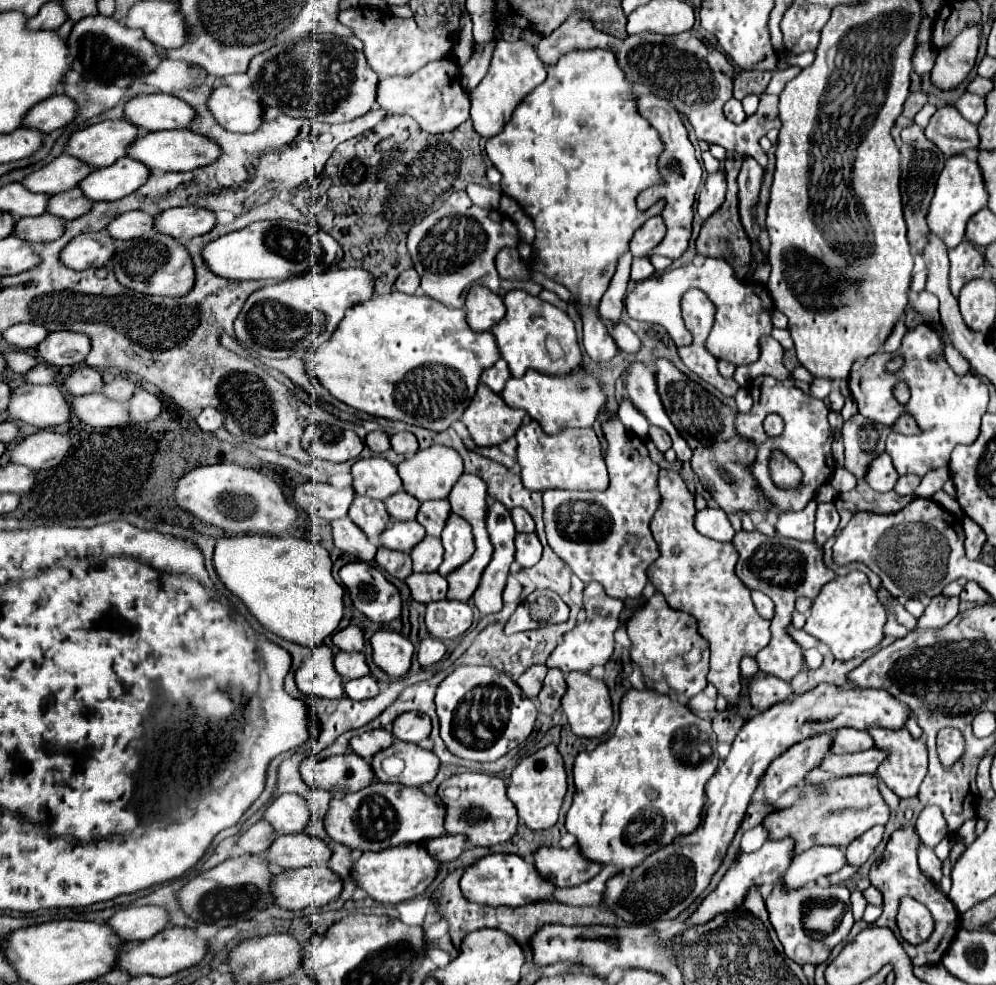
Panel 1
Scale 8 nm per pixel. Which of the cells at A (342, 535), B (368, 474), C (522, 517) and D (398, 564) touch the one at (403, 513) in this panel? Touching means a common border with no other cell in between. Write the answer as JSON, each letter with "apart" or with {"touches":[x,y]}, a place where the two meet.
{"A":"apart","B":{"touches":[392,494]},"C":"apart","D":"apart"}

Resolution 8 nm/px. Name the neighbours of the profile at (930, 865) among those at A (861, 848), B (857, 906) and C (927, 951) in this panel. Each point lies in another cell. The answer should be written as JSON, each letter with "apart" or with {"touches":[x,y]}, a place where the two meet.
{"A":"apart","B":"apart","C":{"touches":[920,866]}}

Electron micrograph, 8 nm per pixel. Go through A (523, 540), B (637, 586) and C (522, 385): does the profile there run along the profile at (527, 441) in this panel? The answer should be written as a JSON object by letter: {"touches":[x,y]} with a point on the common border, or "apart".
{"A":"apart","B":{"touches":[586,489]},"C":{"touches":[554,434]}}

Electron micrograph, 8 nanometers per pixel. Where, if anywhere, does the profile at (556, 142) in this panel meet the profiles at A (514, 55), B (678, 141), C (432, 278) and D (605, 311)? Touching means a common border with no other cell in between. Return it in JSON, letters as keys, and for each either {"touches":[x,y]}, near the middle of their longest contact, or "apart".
{"A":{"touches":[521,102]},"B":{"touches":[657,158]},"C":{"touches":[495,267]},"D":{"touches":[610,281]}}

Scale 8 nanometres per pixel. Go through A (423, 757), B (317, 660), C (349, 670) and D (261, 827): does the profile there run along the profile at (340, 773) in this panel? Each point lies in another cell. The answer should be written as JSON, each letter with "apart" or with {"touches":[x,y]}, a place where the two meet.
{"A":{"touches":[373,770]},"B":"apart","C":"apart","D":"apart"}

